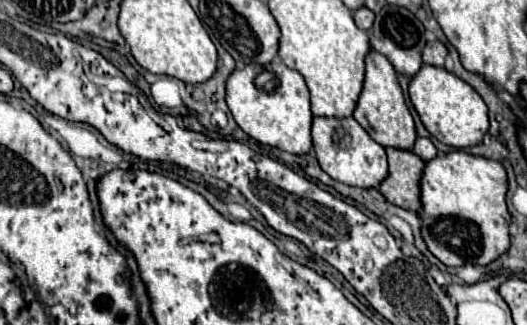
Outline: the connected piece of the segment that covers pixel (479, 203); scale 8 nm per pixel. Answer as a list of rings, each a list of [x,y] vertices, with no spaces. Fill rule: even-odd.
[[[452,150],[426,162],[420,178],[420,232],[428,250],[446,266],[490,264],[510,248],[506,170],[498,160]]]

